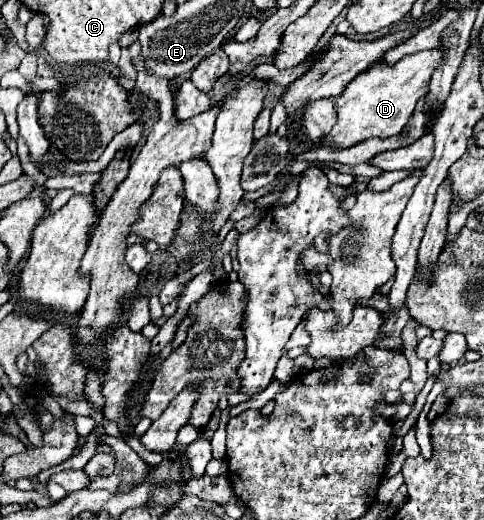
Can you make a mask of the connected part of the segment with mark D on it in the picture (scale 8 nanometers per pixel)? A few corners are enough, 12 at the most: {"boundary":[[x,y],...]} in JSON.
{"boundary":[[442,50],[376,62],[334,100],[322,144],[398,136]]}

